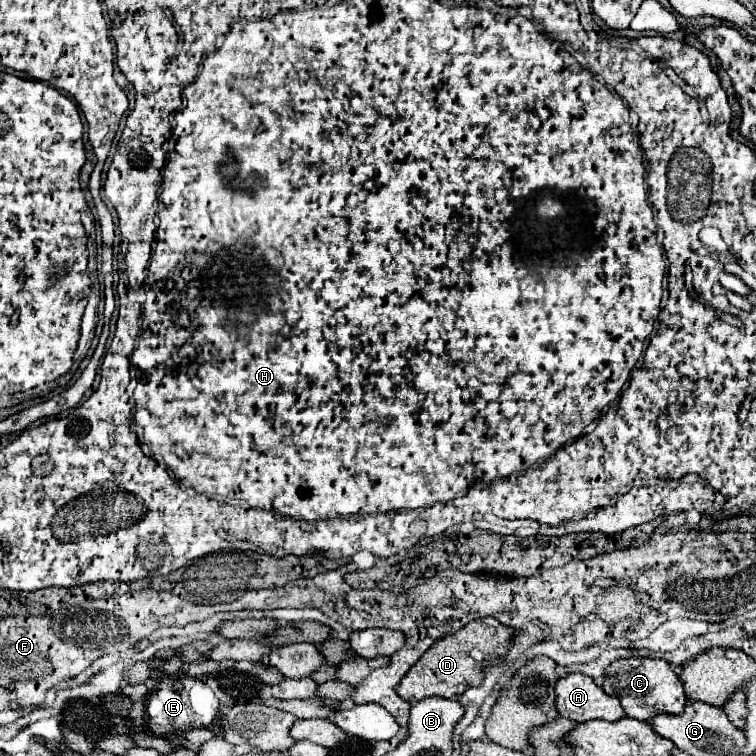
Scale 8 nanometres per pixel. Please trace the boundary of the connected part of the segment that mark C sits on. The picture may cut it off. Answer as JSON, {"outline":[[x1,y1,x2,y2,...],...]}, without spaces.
{"outline":[[619,658,609,664,603,676,601,688,609,694,619,698,621,708,629,718,649,722,653,714,667,712,667,714,679,714,679,710,685,706,685,694,683,684,677,678,677,674,669,668,669,664,661,658]]}

